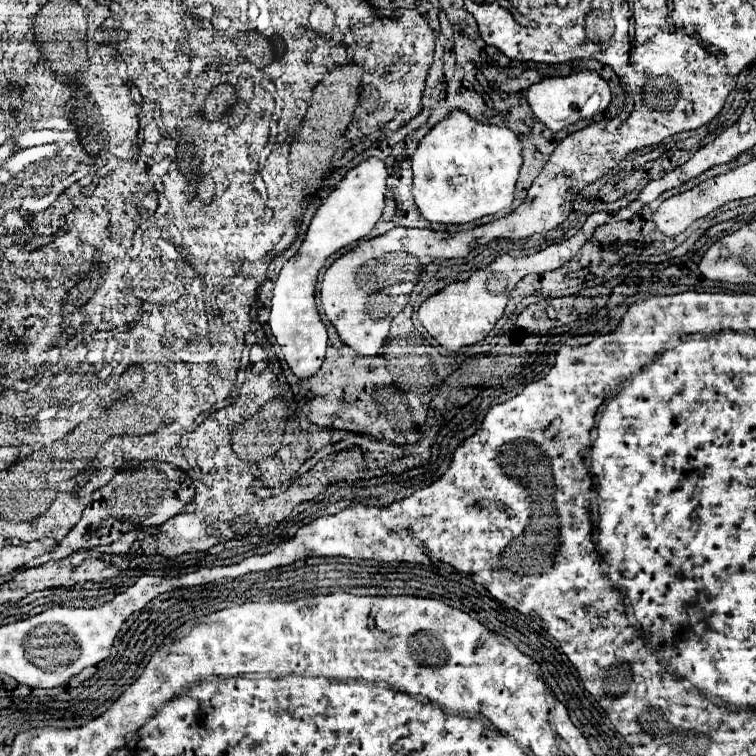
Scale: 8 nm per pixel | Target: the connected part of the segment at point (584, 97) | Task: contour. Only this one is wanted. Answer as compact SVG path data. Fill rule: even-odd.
M581 70L581 72L573 72L569 76L563 76L563 78L545 78L533 86L529 86L527 90L527 102L533 110L533 114L553 132L559 132L561 128L581 120L579 118L579 110L581 106L589 100L589 96L593 92L599 92L601 98L603 98L603 104L607 106L611 102L611 90L609 90L609 84L595 72L595 70Z

